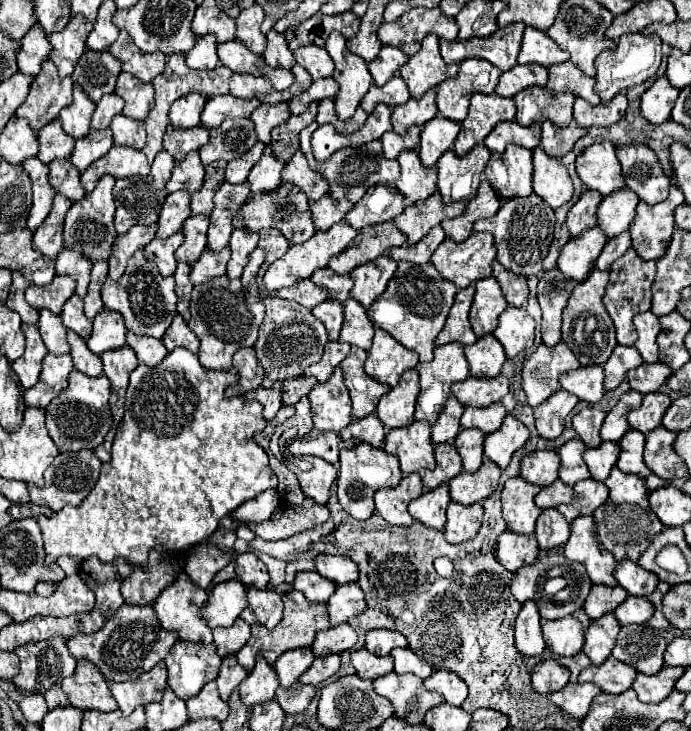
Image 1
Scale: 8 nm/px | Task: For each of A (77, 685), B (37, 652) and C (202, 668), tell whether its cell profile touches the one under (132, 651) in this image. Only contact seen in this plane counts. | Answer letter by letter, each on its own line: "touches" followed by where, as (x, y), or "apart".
A: touches (97, 666)
B: touches (70, 651)
C: touches (170, 649)

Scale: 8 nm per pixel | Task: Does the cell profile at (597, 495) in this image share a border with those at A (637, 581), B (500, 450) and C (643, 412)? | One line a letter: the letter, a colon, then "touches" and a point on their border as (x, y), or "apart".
A: apart
B: apart
C: apart

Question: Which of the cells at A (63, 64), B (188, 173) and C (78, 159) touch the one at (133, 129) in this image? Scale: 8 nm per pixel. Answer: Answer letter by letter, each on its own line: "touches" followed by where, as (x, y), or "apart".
A: apart
B: apart
C: touches (112, 134)

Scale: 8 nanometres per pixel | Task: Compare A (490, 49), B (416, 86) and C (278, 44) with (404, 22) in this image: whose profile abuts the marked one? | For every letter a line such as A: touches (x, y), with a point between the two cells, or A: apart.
A: touches (448, 40)
B: touches (422, 40)
C: apart

